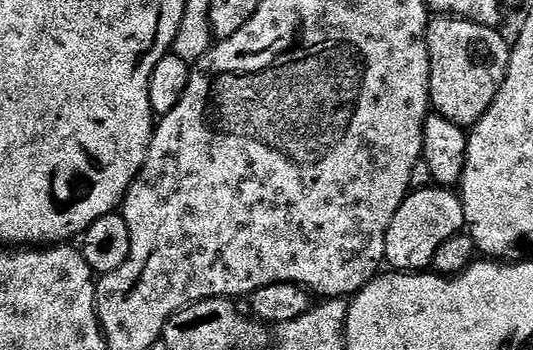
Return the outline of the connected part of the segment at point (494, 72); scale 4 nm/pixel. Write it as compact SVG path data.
M452 16L430 19L429 32L425 36L429 43L429 102L436 115L462 126L472 126L487 114L491 102L495 102L495 94L501 89L509 65L511 44L499 33L497 28L488 28L473 20Z

